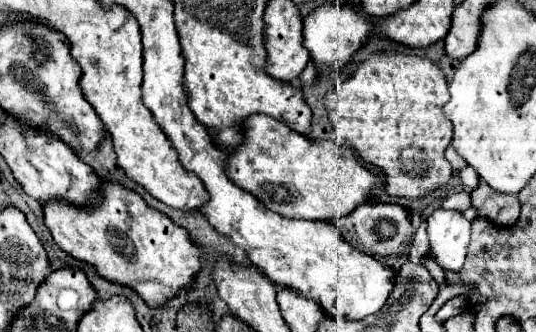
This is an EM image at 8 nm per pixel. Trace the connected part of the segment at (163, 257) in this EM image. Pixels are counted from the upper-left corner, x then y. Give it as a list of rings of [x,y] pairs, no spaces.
[[[106,181],[106,189],[102,189],[98,209],[70,209],[70,205],[44,205],[44,221],[62,251],[66,251],[78,261],[92,265],[102,279],[130,287],[146,301],[148,307],[154,309],[174,299],[182,289],[194,287],[194,279],[202,269],[202,247],[192,241],[188,231],[172,223],[160,211],[148,207],[134,191],[118,185],[116,181]]]

